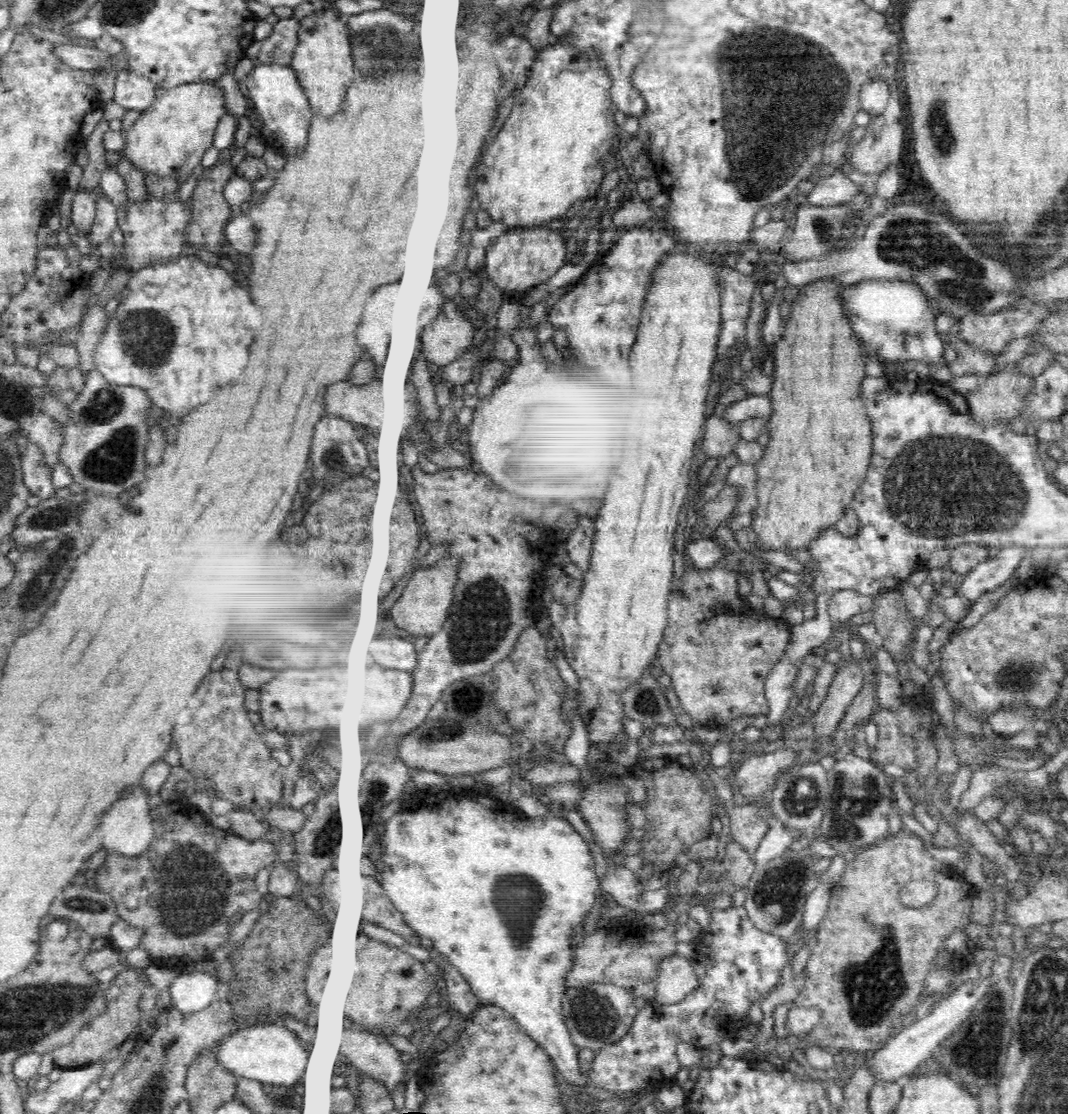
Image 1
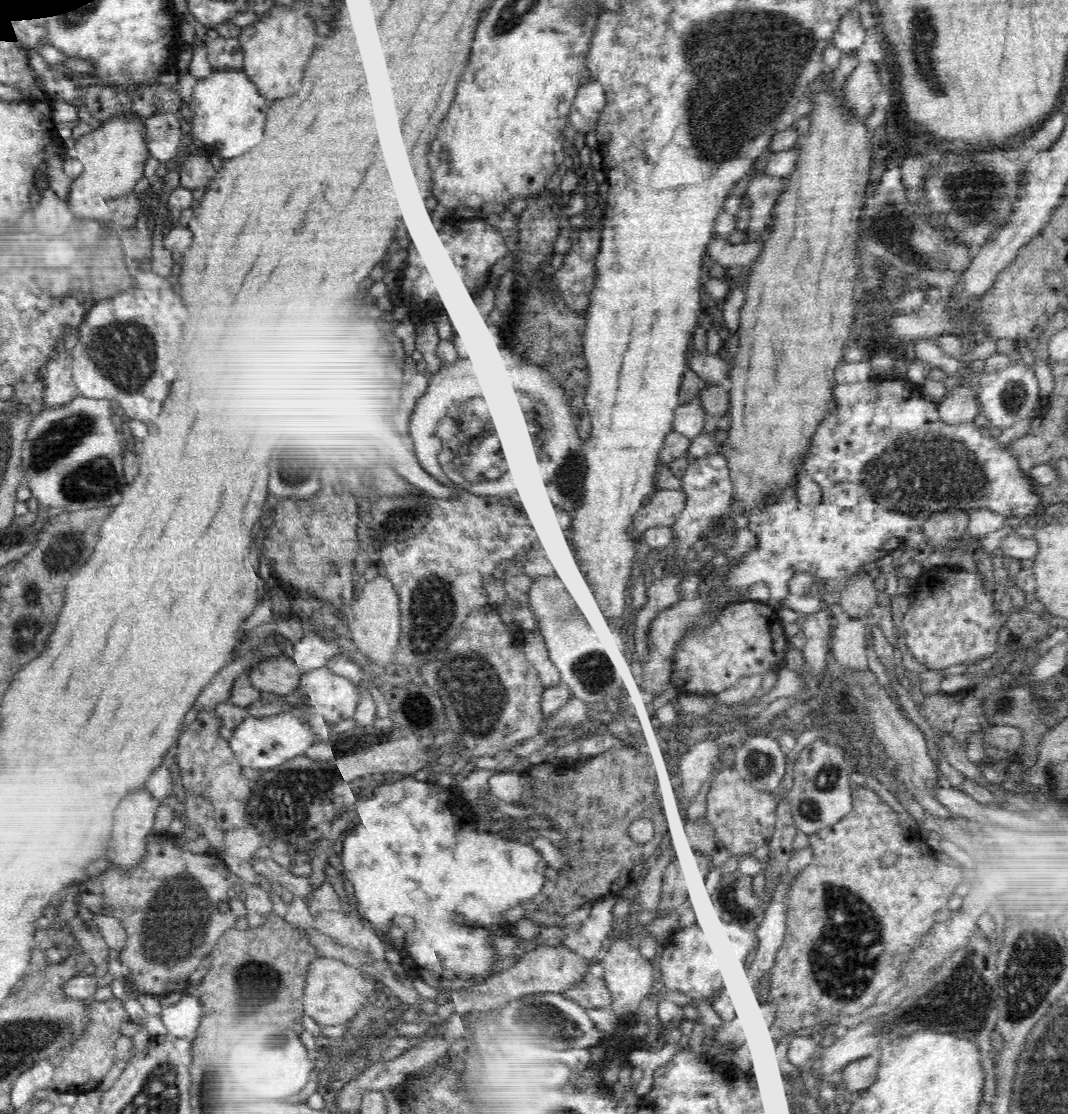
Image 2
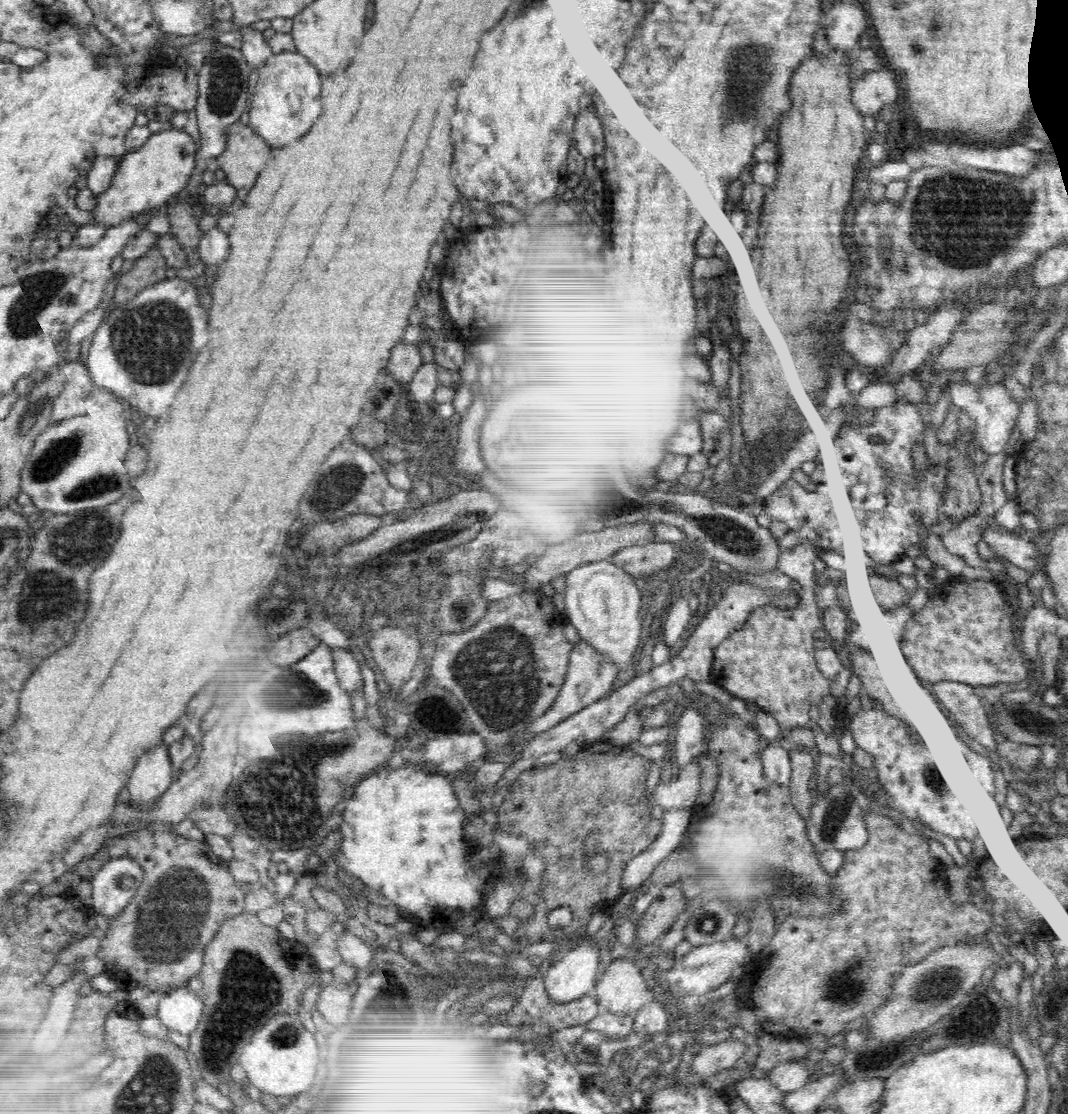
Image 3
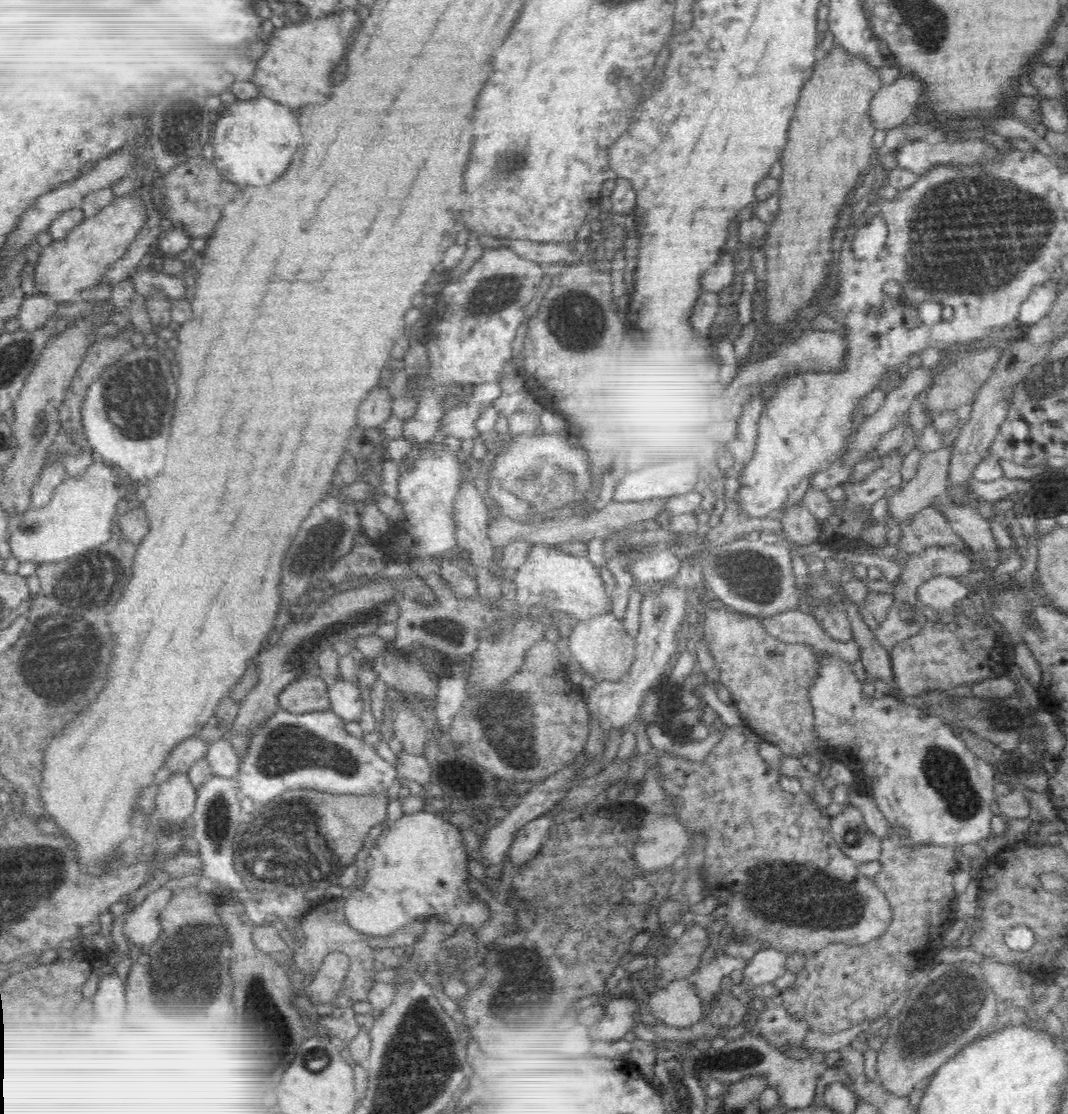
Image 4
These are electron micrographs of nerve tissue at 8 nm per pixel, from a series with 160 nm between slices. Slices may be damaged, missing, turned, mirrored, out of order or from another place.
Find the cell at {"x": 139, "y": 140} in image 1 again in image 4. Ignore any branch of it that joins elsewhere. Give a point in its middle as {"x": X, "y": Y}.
{"x": 64, "y": 268}

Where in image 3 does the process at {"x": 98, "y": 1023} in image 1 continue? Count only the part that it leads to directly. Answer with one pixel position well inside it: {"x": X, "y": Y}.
{"x": 86, "y": 1037}

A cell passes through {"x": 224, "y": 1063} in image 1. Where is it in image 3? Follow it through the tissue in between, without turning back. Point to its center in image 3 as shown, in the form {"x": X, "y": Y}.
{"x": 283, "y": 1059}

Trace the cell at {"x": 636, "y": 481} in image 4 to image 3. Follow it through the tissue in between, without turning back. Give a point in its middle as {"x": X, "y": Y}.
{"x": 689, "y": 439}

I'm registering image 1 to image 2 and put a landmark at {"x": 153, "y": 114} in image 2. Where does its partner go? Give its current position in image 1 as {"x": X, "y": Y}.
{"x": 206, "y": 103}

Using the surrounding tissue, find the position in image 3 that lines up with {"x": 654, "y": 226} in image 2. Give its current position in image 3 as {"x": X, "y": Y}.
{"x": 653, "y": 230}

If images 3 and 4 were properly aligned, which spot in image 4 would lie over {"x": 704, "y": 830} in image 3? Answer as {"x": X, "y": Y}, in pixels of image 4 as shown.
{"x": 734, "y": 856}

